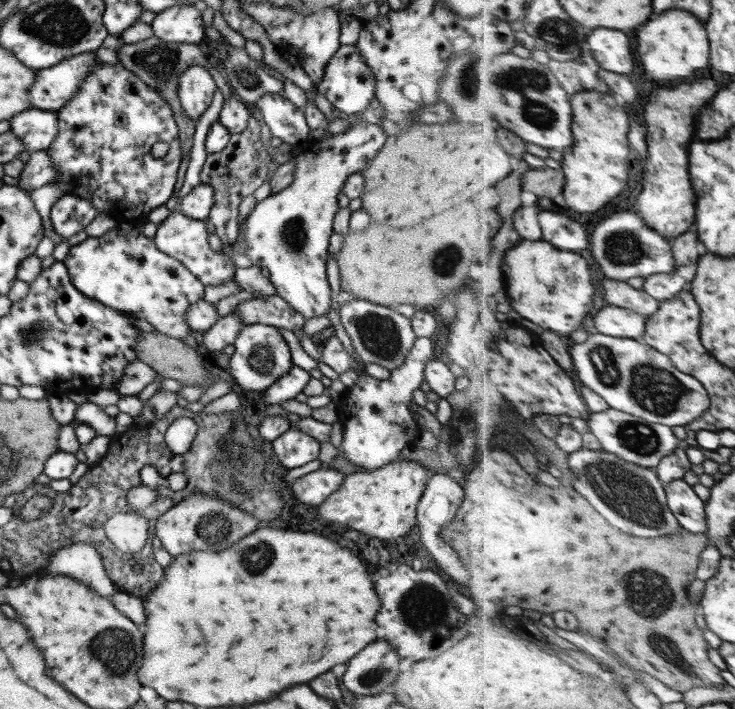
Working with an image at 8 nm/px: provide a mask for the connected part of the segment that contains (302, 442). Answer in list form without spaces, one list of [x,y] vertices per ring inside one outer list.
[[[297,428],[285,430],[270,443],[279,464],[287,471],[315,460],[319,453],[319,442]]]

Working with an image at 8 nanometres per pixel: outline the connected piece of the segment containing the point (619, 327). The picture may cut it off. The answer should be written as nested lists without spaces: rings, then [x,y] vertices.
[[[607,306],[595,316],[595,326],[601,334],[642,340],[646,334],[645,320],[630,308]]]

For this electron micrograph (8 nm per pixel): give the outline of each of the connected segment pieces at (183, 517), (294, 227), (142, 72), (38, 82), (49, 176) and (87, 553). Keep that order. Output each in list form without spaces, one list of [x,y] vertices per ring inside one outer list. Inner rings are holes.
[[[193,493],[168,508],[157,518],[154,534],[157,540],[172,557],[194,550],[220,551],[229,544],[237,542],[245,534],[249,534],[261,524],[253,515],[235,506],[229,506],[215,495],[209,493]]]
[[[353,120],[352,124],[340,134],[329,136],[316,142],[308,150],[293,156],[291,162],[295,164],[293,181],[280,192],[268,195],[264,200],[255,203],[251,212],[243,219],[243,240],[245,240],[242,254],[250,261],[252,266],[265,268],[269,272],[268,279],[279,295],[297,314],[305,320],[327,316],[331,306],[331,292],[325,277],[327,248],[329,236],[333,234],[331,221],[337,212],[337,196],[342,191],[343,182],[353,173],[363,171],[373,159],[373,154],[383,146],[386,133],[379,125],[368,124],[361,120]]]
[[[151,36],[136,43],[122,43],[121,47],[117,49],[116,54],[117,60],[119,60],[119,63],[123,67],[131,71],[137,79],[143,81],[143,83],[151,87],[155,92],[158,92],[159,96],[163,97],[163,100],[167,101],[173,122],[175,122],[181,157],[189,157],[189,151],[193,144],[194,124],[188,117],[185,117],[185,112],[181,110],[181,104],[179,104],[179,98],[177,96],[179,75],[191,65],[207,68],[207,72],[211,75],[215,87],[220,90],[224,100],[229,99],[229,96],[232,94],[230,87],[226,84],[225,78],[222,78],[220,73],[208,63],[206,55],[199,50],[196,44],[163,42],[163,40]]]
[[[89,51],[61,60],[51,68],[35,71],[35,79],[29,87],[29,104],[45,112],[57,112],[75,95],[83,77],[99,62],[95,52]]]
[[[45,151],[31,152],[19,174],[16,188],[29,194],[30,191],[51,183],[56,175]]]
[[[71,544],[67,548],[57,550],[53,556],[49,557],[47,567],[39,571],[44,571],[45,574],[49,575],[66,576],[71,578],[71,580],[75,580],[75,582],[81,582],[81,584],[85,584],[87,588],[91,588],[93,592],[97,592],[99,596],[103,597],[111,596],[118,590],[105,574],[105,568],[103,568],[99,553],[89,544]]]

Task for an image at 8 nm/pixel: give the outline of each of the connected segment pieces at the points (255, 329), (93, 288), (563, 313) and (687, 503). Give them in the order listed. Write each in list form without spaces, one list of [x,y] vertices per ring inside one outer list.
[[[257,323],[243,325],[232,344],[235,349],[230,355],[227,366],[229,376],[235,389],[241,388],[245,394],[263,393],[279,376],[291,368],[289,348],[274,326]]]
[[[117,226],[99,237],[87,237],[84,241],[70,246],[63,264],[70,283],[77,292],[87,296],[89,300],[95,300],[107,308],[129,314],[133,318],[143,318],[155,327],[155,332],[186,341],[186,343],[190,342],[187,341],[190,329],[185,322],[185,311],[189,305],[203,298],[204,286],[181,262],[159,252],[153,239],[144,236],[137,231],[137,228],[134,227],[129,232],[122,233]]]
[[[523,240],[519,246],[511,248],[509,254],[505,254],[502,272],[511,306],[523,318],[533,320],[543,328],[559,334],[571,334],[593,308],[595,286],[591,284],[589,262],[575,252],[559,250],[545,240]]]
[[[684,478],[673,480],[666,484],[666,494],[669,508],[678,517],[683,528],[695,534],[709,531],[706,502],[695,494],[692,484]]]

